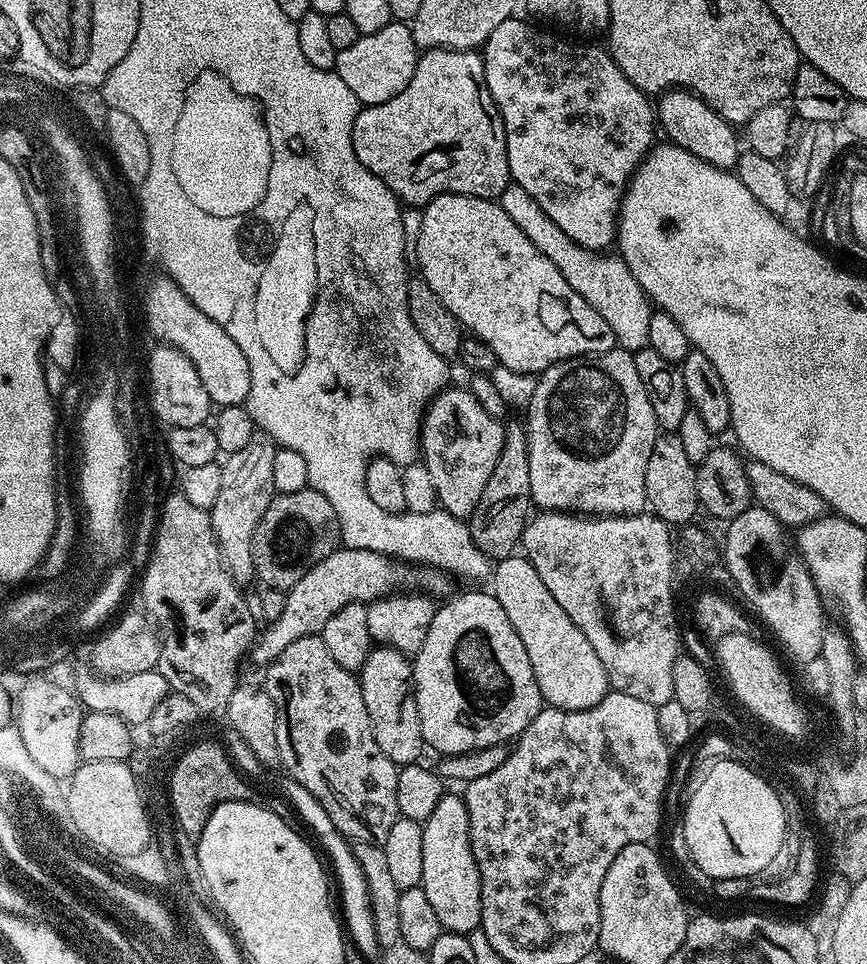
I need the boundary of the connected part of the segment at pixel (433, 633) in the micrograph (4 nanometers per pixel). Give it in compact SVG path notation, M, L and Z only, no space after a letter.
M468 592L465 596L456 596L449 604L440 604L430 622L430 630L426 634L426 642L422 642L422 650L418 650L412 664L412 683L416 694L416 709L418 710L418 722L420 734L424 738L425 745L433 748L436 754L457 756L463 752L473 752L486 746L494 746L511 741L519 737L520 733L530 726L530 722L542 707L542 697L538 690L538 682L534 678L534 670L530 666L530 654L526 654L526 646L522 646L522 638L518 638L518 630L506 618L506 610L496 601L495 595L484 592Z

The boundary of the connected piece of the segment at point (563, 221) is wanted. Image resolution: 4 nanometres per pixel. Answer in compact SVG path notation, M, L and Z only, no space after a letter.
M510 18L490 34L490 38L482 45L482 55L484 57L484 73L486 74L486 86L494 98L494 102L500 111L500 117L504 120L504 133L506 134L506 150L508 151L508 165L512 180L534 202L538 202L541 210L547 214L576 244L583 248L590 248L593 252L600 254L617 243L617 225L618 213L620 211L620 202L624 198L624 189L628 187L632 176L639 168L644 157L652 151L654 139L652 140L652 131L657 131L658 124L654 119L654 104L652 104L645 93L639 92L630 82L630 78L624 75L622 69L612 61L611 55L603 47L595 48L592 44L571 44L568 40L559 40L556 36L551 36L548 32L543 32L540 28L535 28L532 24L527 24L524 20Z

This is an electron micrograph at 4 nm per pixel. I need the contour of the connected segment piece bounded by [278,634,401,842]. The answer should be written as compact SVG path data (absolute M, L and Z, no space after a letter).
M320 634L292 642L280 655L278 666L288 691L286 740L292 743L297 762L317 772L360 815L361 822L372 835L369 837L383 842L386 834L390 834L390 826L401 819L398 765L382 754L374 738L359 679L334 662Z

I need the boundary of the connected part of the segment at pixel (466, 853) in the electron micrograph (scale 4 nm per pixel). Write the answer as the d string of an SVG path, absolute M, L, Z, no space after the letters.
M446 794L434 806L434 814L422 824L421 885L441 929L453 934L469 934L480 926L480 872L468 841L468 811L459 795Z

